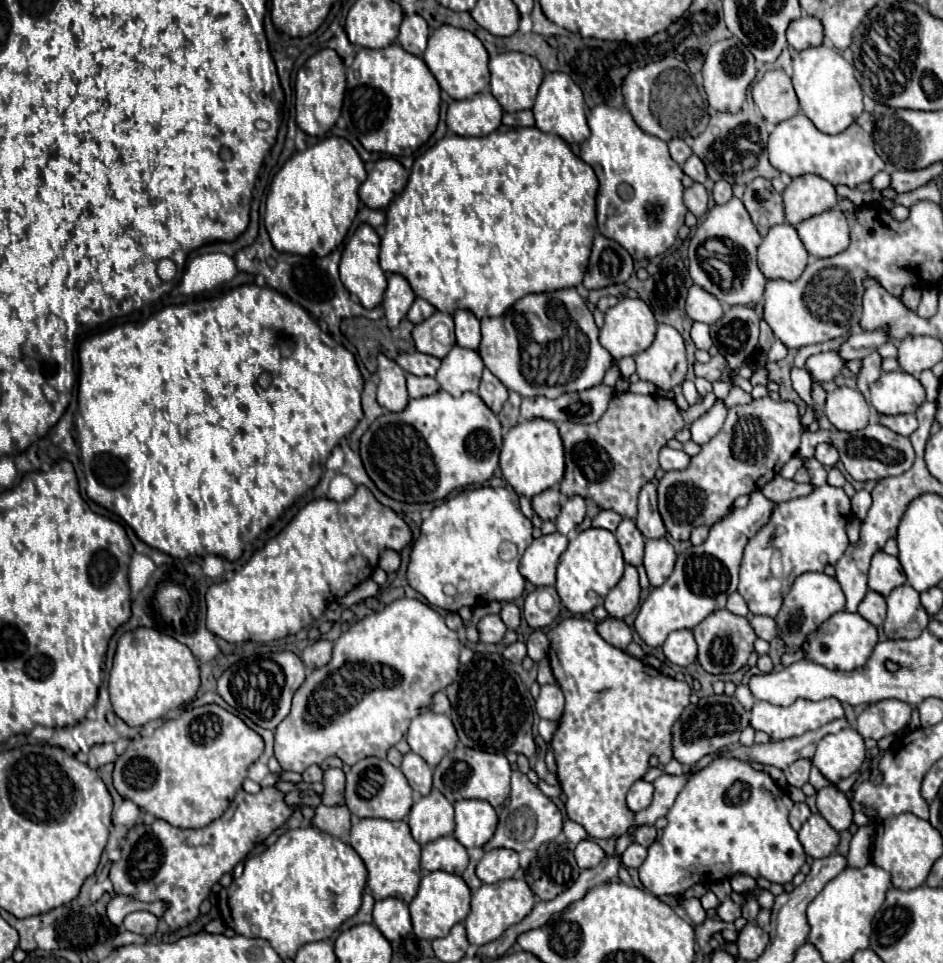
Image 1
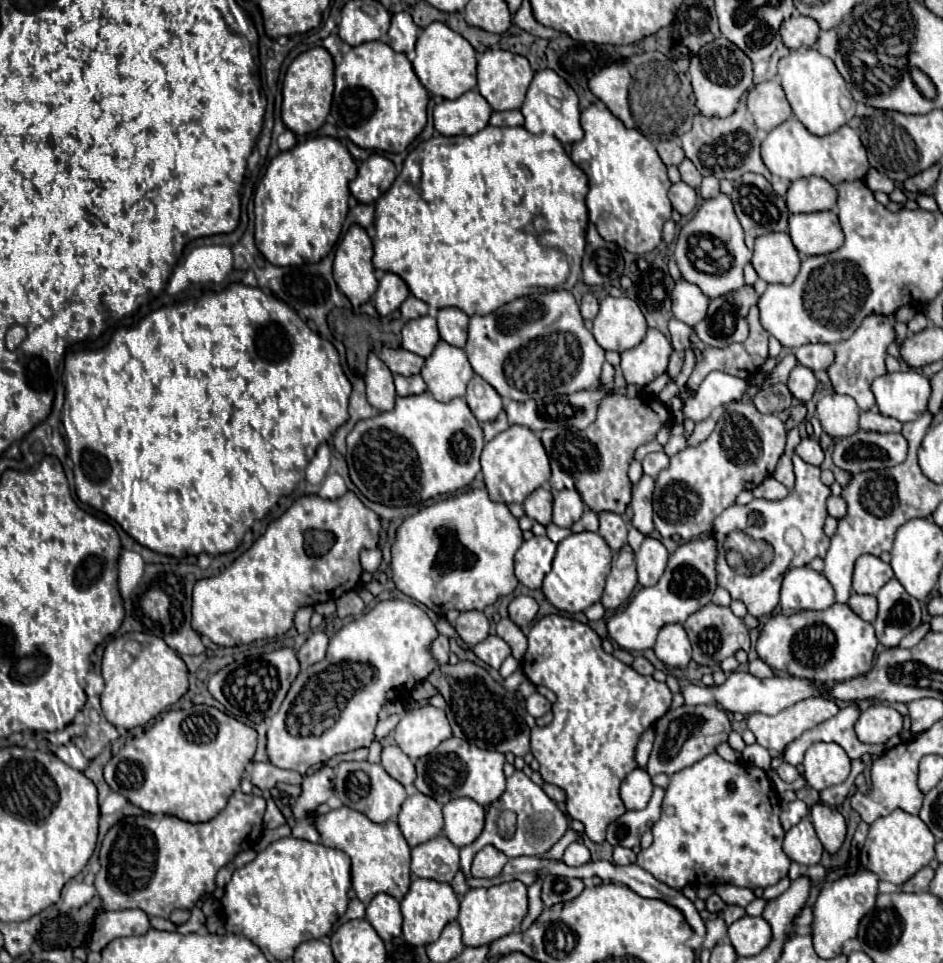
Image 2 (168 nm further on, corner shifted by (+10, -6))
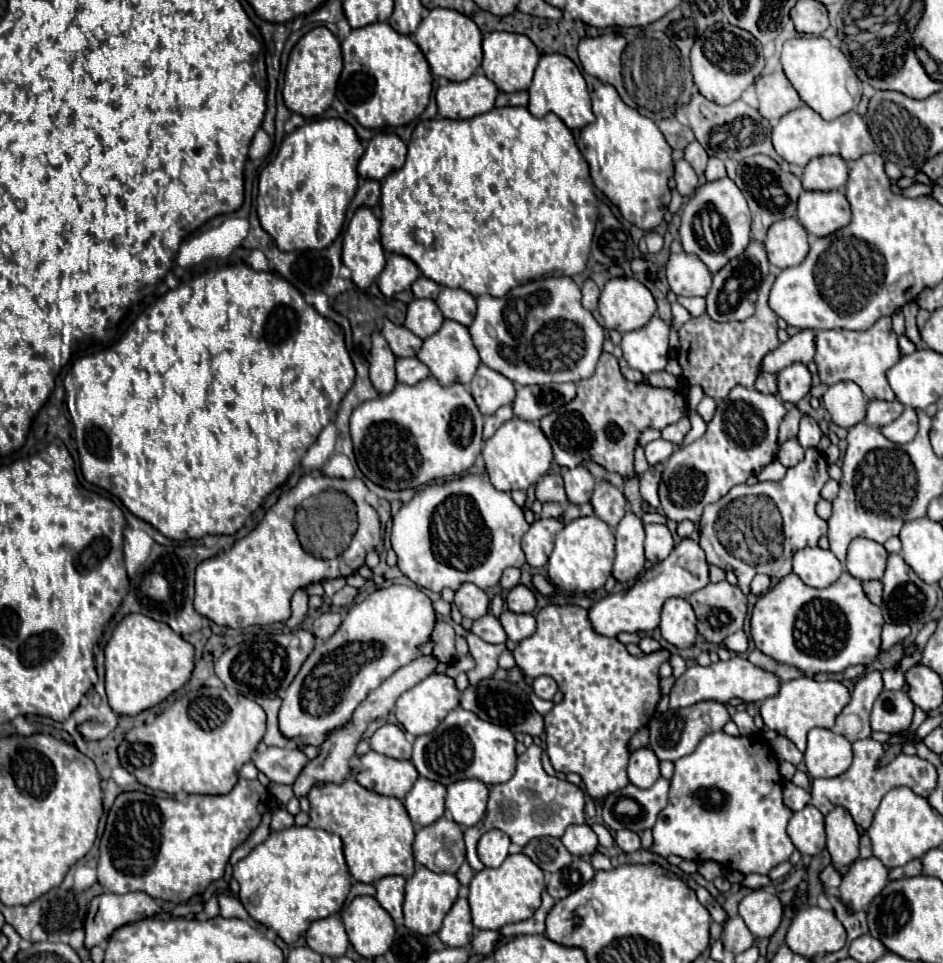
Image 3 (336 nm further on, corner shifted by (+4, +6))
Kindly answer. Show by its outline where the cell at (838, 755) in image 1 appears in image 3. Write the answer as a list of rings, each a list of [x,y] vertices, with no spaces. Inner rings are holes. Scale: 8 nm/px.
[[[812,729],[808,733],[808,747],[804,763],[810,777],[838,777],[852,763],[852,745],[846,737],[830,729]]]

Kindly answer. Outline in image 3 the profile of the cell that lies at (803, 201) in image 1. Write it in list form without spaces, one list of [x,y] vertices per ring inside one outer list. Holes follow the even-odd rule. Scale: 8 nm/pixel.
[[[840,155],[816,157],[804,169],[802,185],[810,191],[844,189],[848,181],[848,165],[844,159],[840,159]]]

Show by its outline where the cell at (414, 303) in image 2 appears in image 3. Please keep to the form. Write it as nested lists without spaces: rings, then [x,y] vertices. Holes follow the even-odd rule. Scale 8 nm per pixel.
[[[418,277],[414,283],[412,283],[412,293],[414,297],[426,297],[426,299],[436,299],[438,293],[440,293],[440,285],[428,277]]]

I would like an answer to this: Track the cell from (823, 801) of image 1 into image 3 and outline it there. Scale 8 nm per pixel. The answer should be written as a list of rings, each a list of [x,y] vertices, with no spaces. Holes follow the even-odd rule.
[[[836,807],[826,815],[826,837],[826,849],[832,857],[832,865],[840,875],[844,875],[844,871],[848,871],[848,867],[860,857],[860,833],[846,809]]]

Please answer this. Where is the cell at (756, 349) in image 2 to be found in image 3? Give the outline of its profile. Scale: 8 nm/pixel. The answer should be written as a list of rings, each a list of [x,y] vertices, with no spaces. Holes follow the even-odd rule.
[[[770,273],[760,291],[756,301],[756,313],[746,321],[732,321],[732,323],[716,323],[708,313],[700,317],[690,317],[678,329],[678,363],[682,367],[682,377],[688,385],[700,385],[704,395],[712,399],[724,399],[732,387],[754,387],[754,379],[758,375],[758,367],[766,353],[774,351],[780,341],[776,337],[778,331],[778,315],[768,305],[768,293],[774,283],[776,275]]]

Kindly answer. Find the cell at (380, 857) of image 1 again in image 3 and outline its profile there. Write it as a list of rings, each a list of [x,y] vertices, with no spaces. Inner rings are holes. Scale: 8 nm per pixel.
[[[346,777],[342,783],[324,783],[324,787],[312,787],[308,793],[310,819],[316,827],[340,835],[344,843],[344,857],[350,875],[362,883],[376,883],[386,875],[410,877],[414,873],[412,841],[414,825],[404,811],[404,803],[396,797],[376,795],[366,787],[360,787],[356,779]]]

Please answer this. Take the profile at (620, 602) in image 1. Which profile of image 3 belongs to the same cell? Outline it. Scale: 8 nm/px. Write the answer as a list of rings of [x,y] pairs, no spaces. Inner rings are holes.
[[[628,509],[624,519],[614,529],[614,535],[616,535],[616,561],[612,575],[622,583],[634,581],[644,571],[646,565],[642,547],[644,543],[642,519]]]

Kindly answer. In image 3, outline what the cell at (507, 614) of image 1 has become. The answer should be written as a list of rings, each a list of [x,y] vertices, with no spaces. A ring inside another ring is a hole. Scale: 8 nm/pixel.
[[[508,609],[502,611],[500,623],[502,623],[508,639],[512,639],[514,643],[526,639],[528,635],[532,635],[536,631],[534,615],[518,615],[518,613],[512,613]]]

